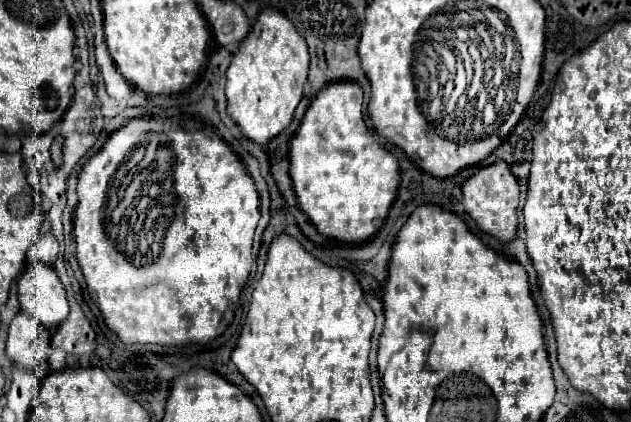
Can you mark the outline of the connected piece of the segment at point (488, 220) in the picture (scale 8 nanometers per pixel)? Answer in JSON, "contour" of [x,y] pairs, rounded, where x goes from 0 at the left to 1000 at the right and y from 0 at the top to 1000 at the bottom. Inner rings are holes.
{"contour":[[[796,379],[761,398],[732,441],[732,483],[745,517],[761,536],[761,545],[783,559],[792,573],[811,573],[818,564],[821,464],[824,464],[821,427],[811,417],[808,398]]]}

